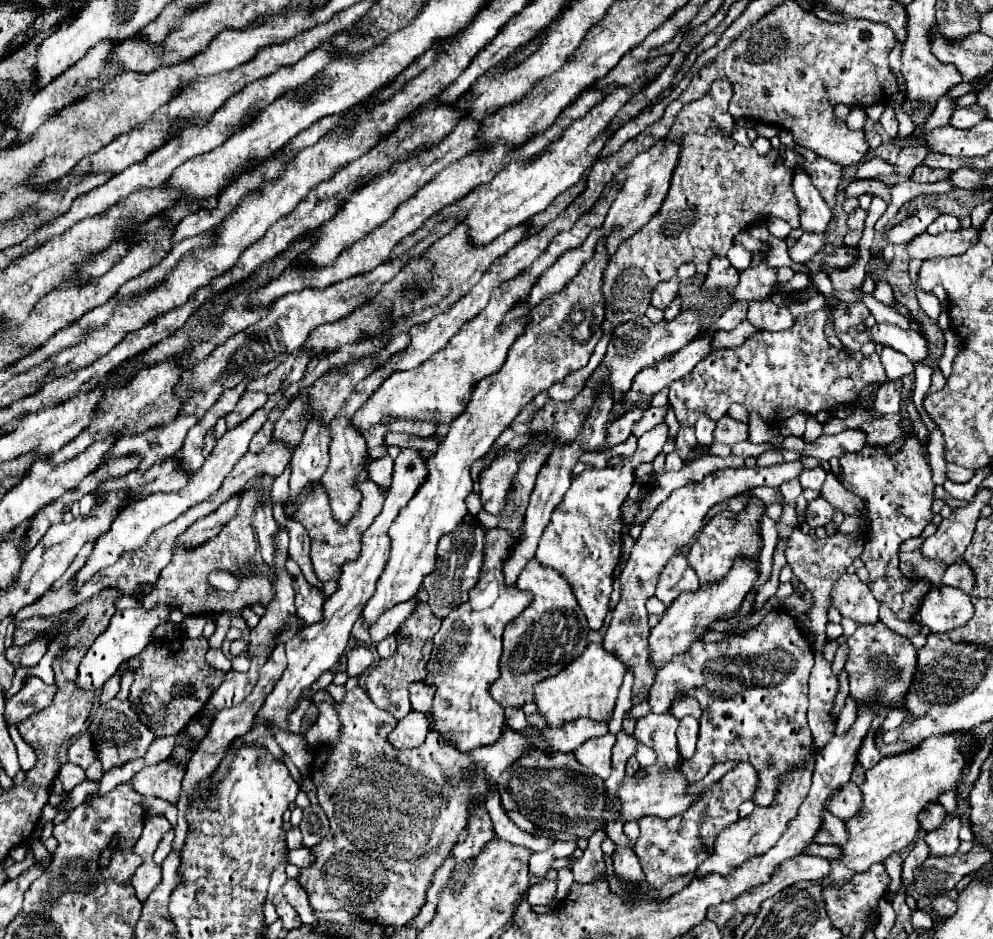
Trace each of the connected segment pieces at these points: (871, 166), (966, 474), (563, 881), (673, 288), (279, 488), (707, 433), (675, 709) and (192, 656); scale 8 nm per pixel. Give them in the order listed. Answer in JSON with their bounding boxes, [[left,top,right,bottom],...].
[[854,156,896,180],[946,462,974,482],[554,868,574,902],[652,278,678,310],[270,470,288,506],[696,414,714,446],[672,696,702,718],[130,634,224,736]]

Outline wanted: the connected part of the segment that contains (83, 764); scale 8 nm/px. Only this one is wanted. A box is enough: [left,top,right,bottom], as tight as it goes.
[68,734,96,768]

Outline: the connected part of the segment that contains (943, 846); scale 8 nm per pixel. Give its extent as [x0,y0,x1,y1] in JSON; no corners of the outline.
[926,796,966,856]

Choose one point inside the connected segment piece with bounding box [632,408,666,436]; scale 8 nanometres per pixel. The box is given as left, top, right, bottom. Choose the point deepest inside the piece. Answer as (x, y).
(654, 416)

